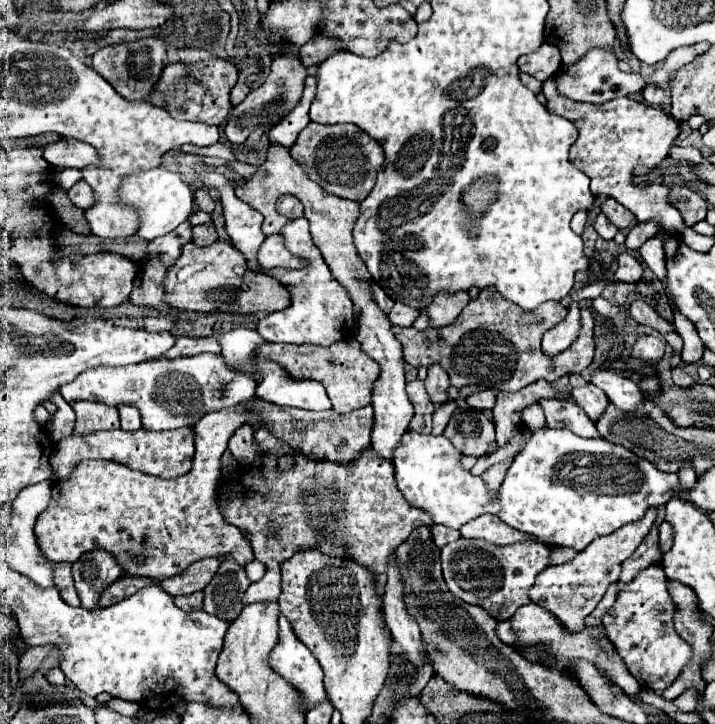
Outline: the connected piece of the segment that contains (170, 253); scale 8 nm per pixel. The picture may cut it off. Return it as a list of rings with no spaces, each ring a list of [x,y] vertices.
[[[190,220],[182,222],[182,224],[178,226],[178,230],[172,230],[172,232],[166,234],[166,236],[160,236],[160,238],[150,240],[150,242],[148,242],[148,252],[146,252],[146,256],[144,256],[140,262],[136,262],[138,272],[136,272],[134,288],[132,288],[132,294],[130,294],[128,300],[130,300],[132,304],[136,304],[136,306],[154,308],[154,310],[160,312],[160,316],[146,316],[146,318],[144,318],[144,328],[146,328],[146,330],[154,330],[154,332],[158,332],[158,330],[170,330],[170,328],[174,326],[174,322],[176,322],[176,316],[170,314],[174,308],[170,308],[170,306],[166,304],[166,300],[164,300],[164,278],[166,278],[168,268],[178,260],[182,246],[188,244],[188,242],[192,242],[192,224],[190,224]]]

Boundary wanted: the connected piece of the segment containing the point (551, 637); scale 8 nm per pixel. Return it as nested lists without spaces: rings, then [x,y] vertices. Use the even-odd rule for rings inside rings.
[[[612,584],[610,590],[606,590],[602,602],[600,602],[600,604],[594,608],[594,612],[584,620],[584,630],[580,630],[580,632],[570,632],[570,630],[566,630],[566,628],[560,624],[560,620],[558,620],[552,612],[548,612],[546,608],[542,608],[542,606],[536,606],[536,604],[520,606],[520,608],[516,610],[516,614],[510,618],[510,626],[512,626],[512,632],[514,632],[514,636],[516,636],[516,648],[518,648],[518,650],[530,650],[530,646],[532,646],[532,648],[542,646],[542,656],[540,656],[542,662],[538,662],[538,664],[542,664],[542,666],[548,668],[548,670],[556,670],[556,672],[574,676],[574,670],[576,670],[576,664],[578,664],[578,662],[586,660],[586,662],[590,662],[590,664],[596,664],[596,660],[598,660],[600,654],[606,654],[606,656],[614,654],[614,644],[610,642],[610,638],[608,638],[608,636],[606,636],[606,638],[604,638],[604,636],[594,638],[592,630],[594,630],[596,626],[598,626],[598,628],[602,626],[602,616],[604,616],[604,614],[612,608],[612,604],[616,602],[616,594],[618,594],[618,590],[616,590],[616,586]]]

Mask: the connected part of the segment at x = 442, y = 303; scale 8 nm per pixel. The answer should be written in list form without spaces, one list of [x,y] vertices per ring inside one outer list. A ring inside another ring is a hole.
[[[468,292],[438,294],[438,298],[434,298],[434,302],[426,310],[426,314],[432,318],[432,328],[442,328],[454,322],[454,318],[468,304],[468,300]]]

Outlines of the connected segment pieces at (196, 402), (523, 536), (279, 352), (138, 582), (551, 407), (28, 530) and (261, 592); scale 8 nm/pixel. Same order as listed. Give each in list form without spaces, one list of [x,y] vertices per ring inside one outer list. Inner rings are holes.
[[[196,354],[190,358],[150,360],[128,366],[98,366],[82,372],[76,380],[60,386],[66,402],[94,400],[108,406],[134,406],[142,416],[146,430],[174,430],[194,426],[204,414],[236,406],[256,392],[256,382],[250,374],[230,370],[220,354]]]
[[[482,514],[482,516],[470,520],[468,524],[462,526],[460,534],[464,538],[486,540],[494,546],[506,546],[512,542],[534,542],[532,534],[526,534],[526,532],[520,532],[520,530],[508,526],[506,522],[502,522],[494,514]]]
[[[340,340],[330,346],[314,346],[314,344],[264,344],[258,348],[258,358],[272,358],[280,366],[290,372],[294,378],[304,380],[318,380],[324,384],[326,394],[332,402],[334,412],[348,414],[352,410],[358,410],[362,406],[370,404],[372,386],[380,376],[380,364],[372,360],[360,346],[360,342],[352,340]]]
[[[122,576],[100,594],[100,606],[106,608],[110,604],[116,604],[116,602],[132,596],[134,592],[138,592],[142,586],[148,586],[148,584],[152,584],[148,578],[126,578],[126,576]]]
[[[542,398],[538,400],[538,404],[544,408],[546,426],[568,428],[584,438],[600,436],[594,422],[590,422],[590,418],[586,418],[586,414],[582,414],[582,408],[574,406],[574,402],[560,400],[560,398]]]
[[[38,482],[38,484],[26,486],[12,500],[12,524],[10,524],[10,528],[8,528],[6,536],[4,536],[4,544],[2,544],[6,564],[12,570],[16,570],[16,572],[24,574],[26,578],[30,578],[40,588],[54,588],[54,562],[50,562],[42,554],[42,550],[40,550],[40,546],[36,542],[36,534],[34,534],[36,518],[50,502],[50,488],[52,488],[52,482]]]
[[[256,430],[254,440],[260,446],[262,460],[254,466],[238,466],[232,480],[220,480],[220,490],[232,492],[226,522],[250,530],[254,554],[258,554],[268,568],[264,578],[246,590],[246,604],[278,600],[280,562],[290,558],[294,550],[304,548],[322,548],[330,556],[354,558],[356,562],[374,566],[374,570],[378,570],[378,592],[382,594],[382,582],[386,582],[382,562],[386,562],[386,554],[398,548],[414,528],[432,524],[430,516],[412,508],[394,486],[392,462],[374,458],[368,448],[368,452],[350,466],[334,466],[332,462],[314,462],[294,456],[294,468],[280,474],[276,460],[282,454],[290,454],[290,450],[268,430]],[[270,526],[276,536],[270,534]]]

